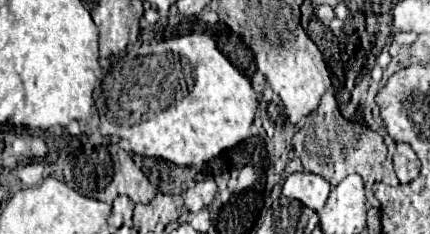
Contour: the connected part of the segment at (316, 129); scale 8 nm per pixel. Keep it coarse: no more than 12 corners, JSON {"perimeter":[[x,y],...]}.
{"perimeter":[[332,91],[292,139],[304,169],[400,184],[382,135],[350,123]]}

